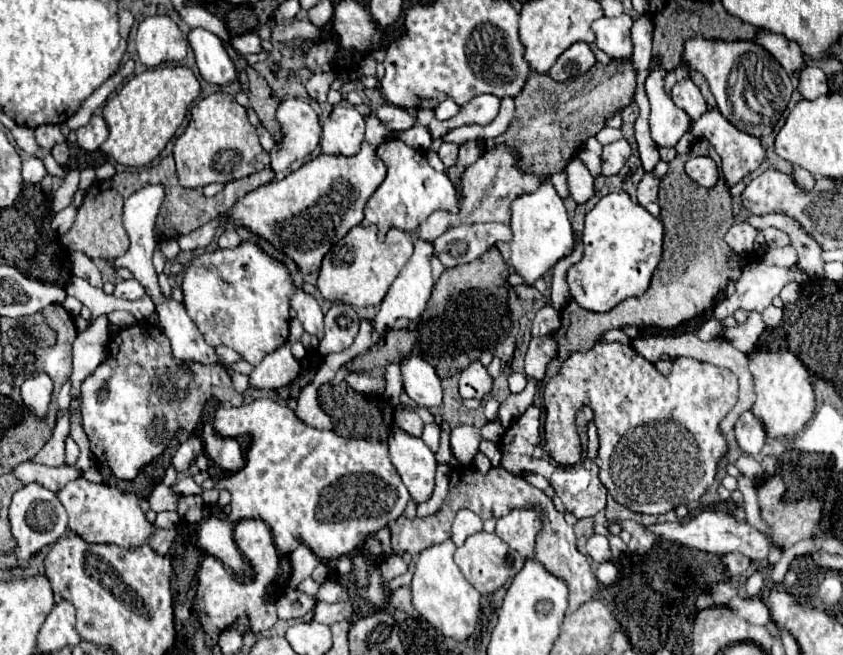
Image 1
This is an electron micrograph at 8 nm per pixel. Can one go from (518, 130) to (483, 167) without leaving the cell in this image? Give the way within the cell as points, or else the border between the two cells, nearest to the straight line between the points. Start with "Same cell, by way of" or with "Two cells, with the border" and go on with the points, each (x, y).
Two cells, with the border (484, 152), (493, 150), (496, 146), (507, 146), (515, 150), (518, 164), (522, 166), (522, 170), (525, 173), (549, 176), (564, 171)

